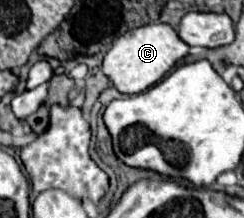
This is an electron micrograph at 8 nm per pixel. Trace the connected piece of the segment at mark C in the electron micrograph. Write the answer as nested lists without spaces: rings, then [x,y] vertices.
[[[149,23],[145,27],[137,27],[137,29],[123,33],[111,45],[111,49],[105,53],[101,69],[119,93],[135,95],[135,93],[141,93],[141,91],[149,89],[151,85],[159,83],[165,77],[165,73],[179,59],[183,59],[187,55],[187,51],[189,51],[189,45],[179,39],[179,35],[175,33],[173,27],[169,27],[165,23]]]

